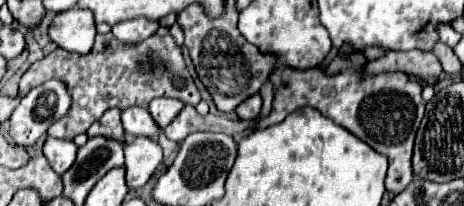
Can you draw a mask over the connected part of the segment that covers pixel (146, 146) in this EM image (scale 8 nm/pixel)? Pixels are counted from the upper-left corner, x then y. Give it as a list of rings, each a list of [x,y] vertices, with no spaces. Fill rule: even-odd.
[[[133,137],[125,143],[125,177],[127,187],[137,189],[149,181],[153,171],[161,165],[163,151],[157,141],[147,137]]]

